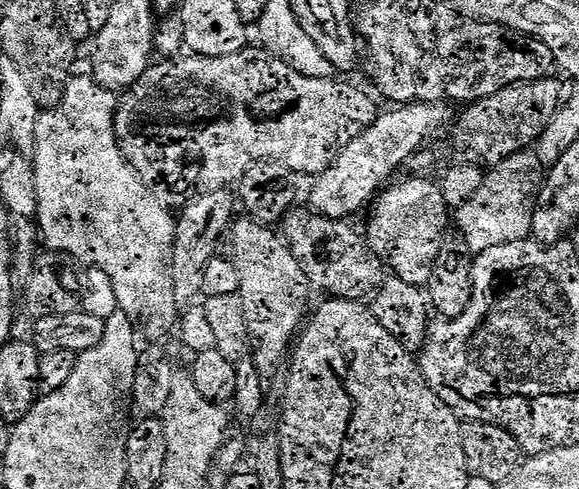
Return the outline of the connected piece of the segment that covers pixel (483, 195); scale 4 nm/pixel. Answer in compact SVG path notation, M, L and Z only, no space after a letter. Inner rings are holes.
M532 149L519 151L510 159L503 159L485 174L484 183L476 193L460 207L455 208L454 223L459 234L473 253L494 249L494 245L506 245L510 241L522 241L532 234L536 196L546 176L546 167L540 163Z

